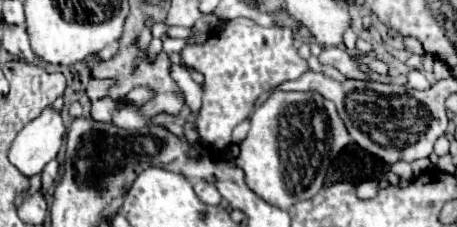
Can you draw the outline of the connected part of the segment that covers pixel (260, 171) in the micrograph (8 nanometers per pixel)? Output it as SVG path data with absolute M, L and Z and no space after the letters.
M274 92L250 118L250 132L240 142L240 154L234 158L236 166L244 172L248 188L264 198L268 204L288 210L298 200L312 198L324 184L324 176L336 154L350 142L350 136L336 114L334 102L312 92Z

